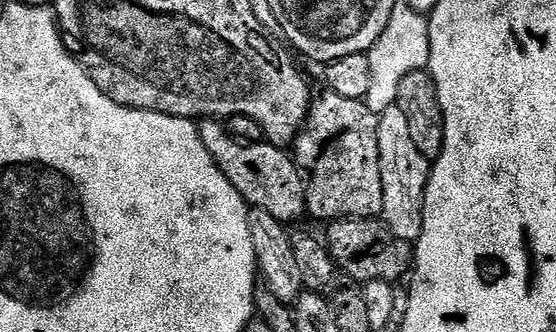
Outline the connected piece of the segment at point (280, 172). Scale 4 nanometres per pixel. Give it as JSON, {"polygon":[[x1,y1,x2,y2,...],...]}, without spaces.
{"polygon":[[207,118,200,123,201,139,211,152,215,164,231,180,231,184,244,196,252,209,271,212,275,220,292,224,302,213,306,213,305,184,297,163,282,147,268,140,242,142,229,131,224,121]]}

